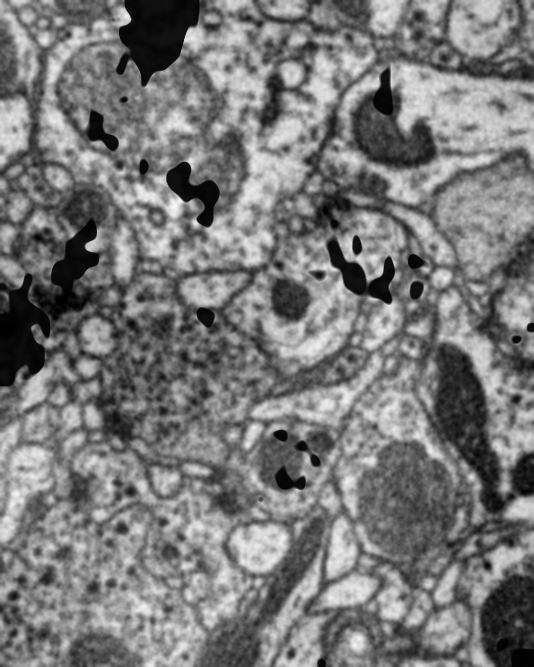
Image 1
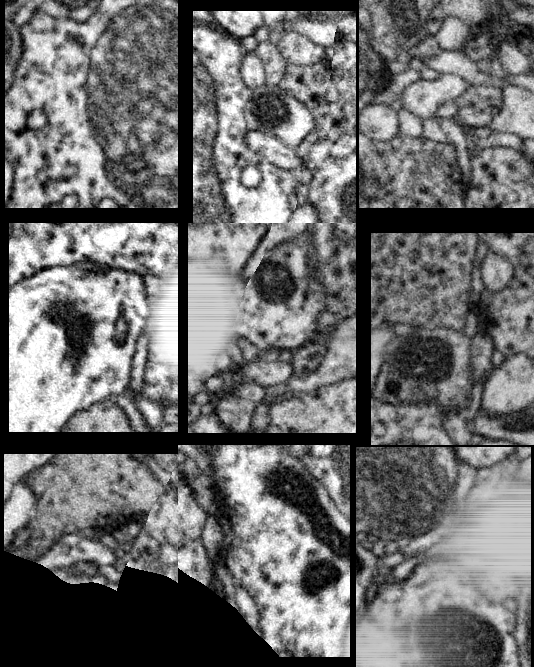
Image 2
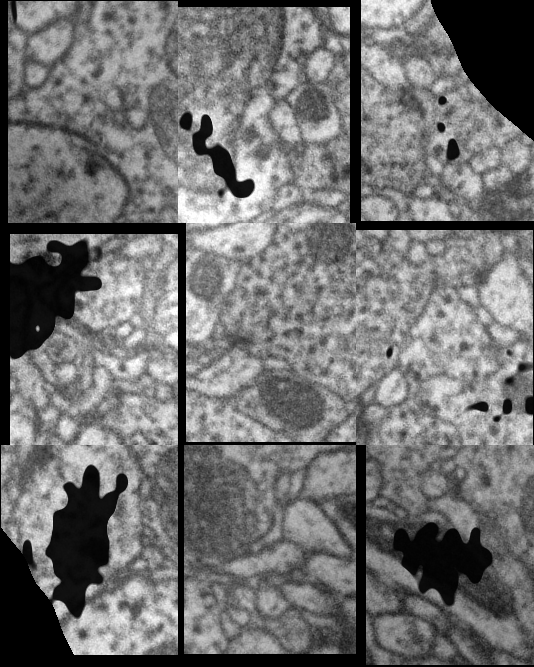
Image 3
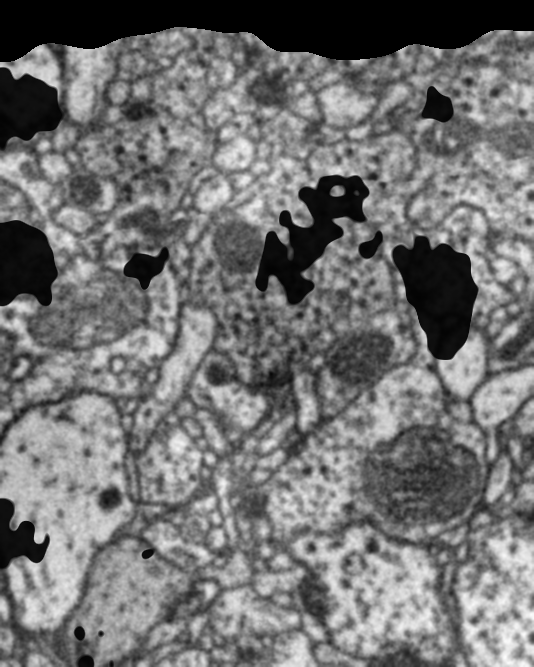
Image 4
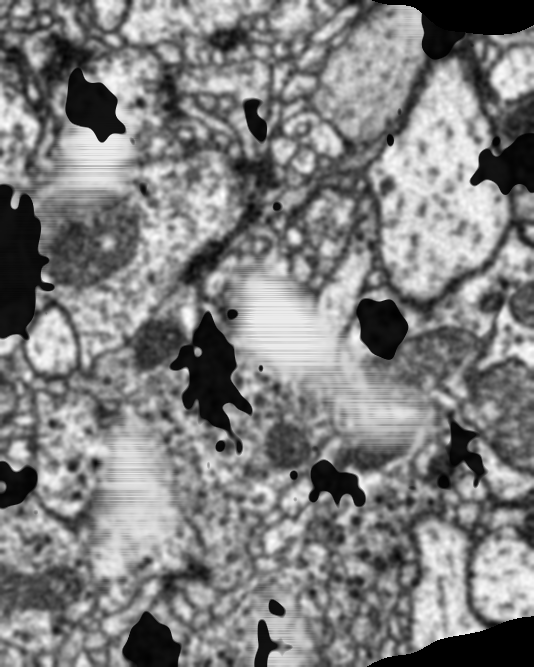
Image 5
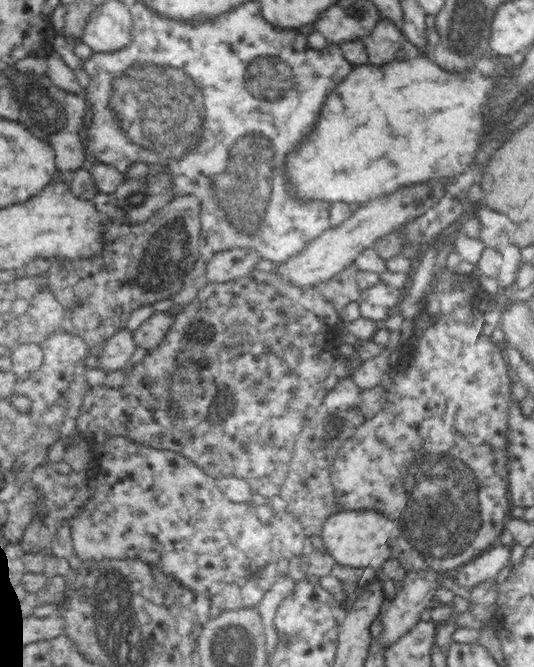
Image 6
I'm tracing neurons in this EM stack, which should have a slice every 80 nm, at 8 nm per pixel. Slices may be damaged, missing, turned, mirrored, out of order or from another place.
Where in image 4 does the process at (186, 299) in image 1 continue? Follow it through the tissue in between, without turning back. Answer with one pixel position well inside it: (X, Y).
(198, 326)

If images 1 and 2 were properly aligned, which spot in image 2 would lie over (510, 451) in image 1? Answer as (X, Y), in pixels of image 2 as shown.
(303, 548)

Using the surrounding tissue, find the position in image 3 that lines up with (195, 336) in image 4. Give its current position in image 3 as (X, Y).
(228, 240)

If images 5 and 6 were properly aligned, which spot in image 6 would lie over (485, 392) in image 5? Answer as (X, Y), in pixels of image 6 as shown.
(192, 147)

